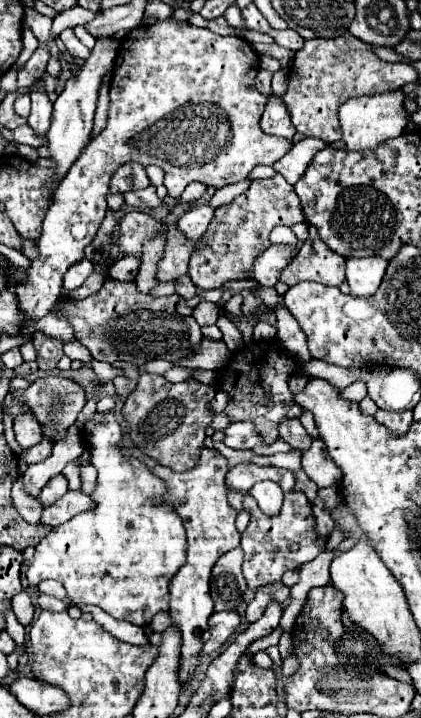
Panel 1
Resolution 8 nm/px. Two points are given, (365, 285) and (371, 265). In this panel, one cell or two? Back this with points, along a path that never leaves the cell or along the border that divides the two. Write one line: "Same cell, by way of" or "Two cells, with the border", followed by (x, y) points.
Same cell, by way of (366, 275)

